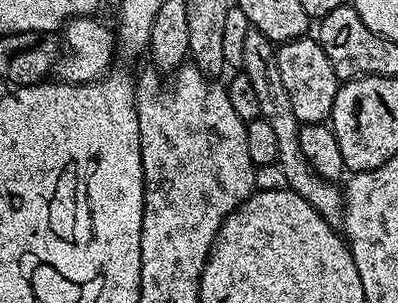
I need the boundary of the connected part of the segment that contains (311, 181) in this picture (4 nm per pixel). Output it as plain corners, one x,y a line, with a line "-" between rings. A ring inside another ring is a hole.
250,29
243,38
243,74
251,78
251,86
259,98
260,119
266,120
275,134
279,146
277,163
281,165
283,174
287,174
289,189
299,198
311,202
315,210
324,220
337,226
342,223
345,210
345,197
342,189
332,180
325,180
303,158
303,150
299,150
299,130
302,123
295,118
295,110
291,107
291,98
287,95
287,86
283,86
283,78
279,78
279,62
277,61
277,48
266,38
262,32

